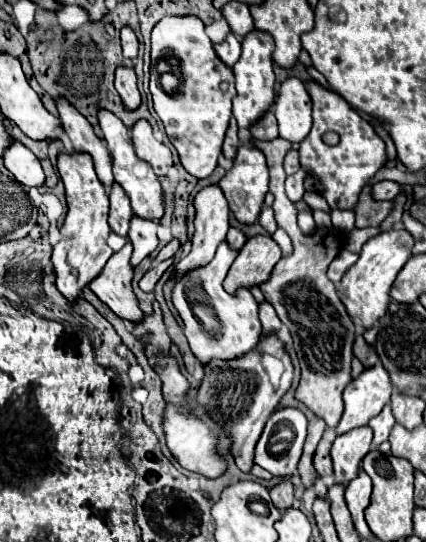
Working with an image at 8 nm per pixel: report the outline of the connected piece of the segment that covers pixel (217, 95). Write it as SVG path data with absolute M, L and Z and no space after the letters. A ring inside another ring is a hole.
M165 17L165 21L159 21L157 27L151 33L151 97L153 97L153 109L159 115L159 119L165 125L165 133L169 137L169 141L173 143L173 147L179 153L181 165L185 167L185 171L197 179L205 179L213 173L213 169L217 167L217 157L221 155L221 145L223 145L223 137L231 119L231 99L237 95L235 85L233 85L233 71L227 65L221 65L221 59L215 55L213 51L213 43L209 41L207 33L205 33L205 25L201 25L201 21L197 21L197 17ZM171 57L175 57L181 65L181 87L177 95L169 95L163 91L161 83L159 83L159 73L157 73L157 63L161 59L169 61ZM221 83L227 83L227 89L221 91Z

